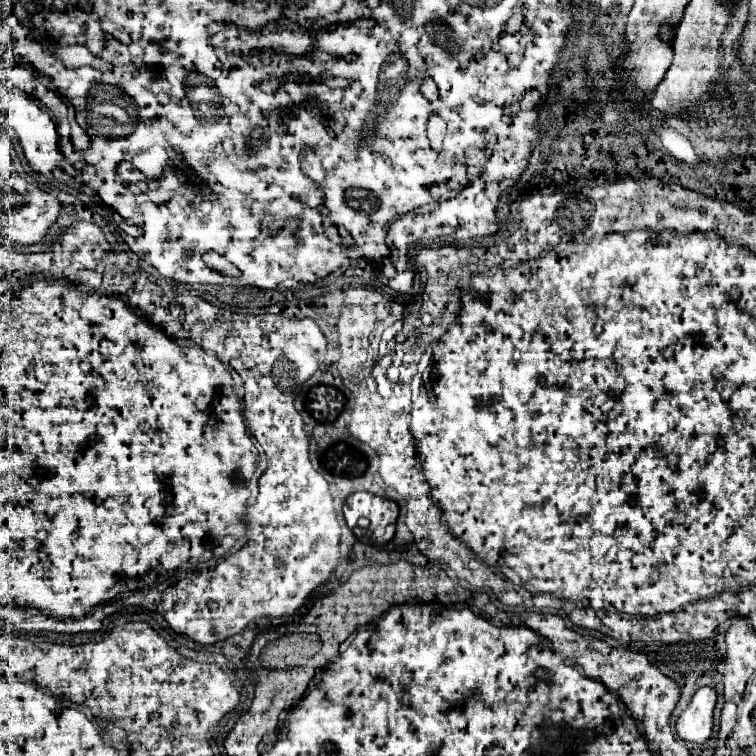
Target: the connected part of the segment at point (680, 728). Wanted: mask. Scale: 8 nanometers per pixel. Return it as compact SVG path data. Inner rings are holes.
M698 688L676 720L676 732L682 740L702 744L712 734L712 714L716 704L716 692L712 688Z

